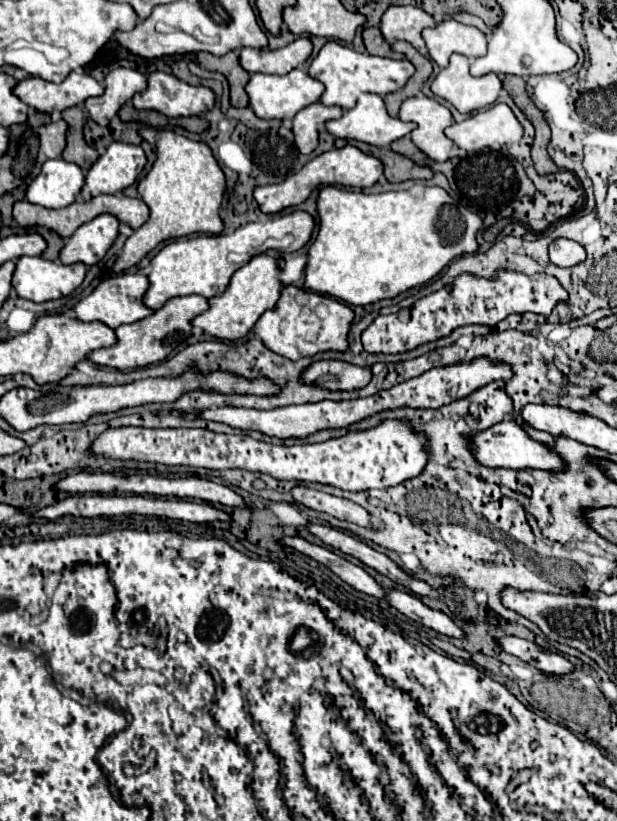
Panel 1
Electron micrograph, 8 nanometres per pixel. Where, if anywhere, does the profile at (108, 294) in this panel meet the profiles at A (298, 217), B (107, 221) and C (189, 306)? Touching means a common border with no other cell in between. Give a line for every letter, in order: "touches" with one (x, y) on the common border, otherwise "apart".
A: touches (144, 294)
B: apart
C: touches (136, 320)

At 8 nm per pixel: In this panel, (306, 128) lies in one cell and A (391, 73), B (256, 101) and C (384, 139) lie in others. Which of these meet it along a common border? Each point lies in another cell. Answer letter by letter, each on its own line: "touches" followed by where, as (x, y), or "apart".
A: touches (330, 105)
B: touches (303, 108)
C: touches (332, 119)

